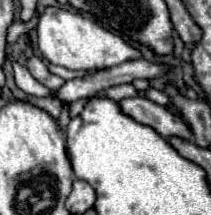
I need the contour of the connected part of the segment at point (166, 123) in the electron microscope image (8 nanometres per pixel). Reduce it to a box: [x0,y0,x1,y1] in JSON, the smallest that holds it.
[119,97,191,141]

